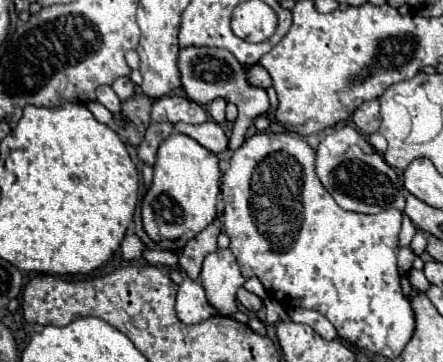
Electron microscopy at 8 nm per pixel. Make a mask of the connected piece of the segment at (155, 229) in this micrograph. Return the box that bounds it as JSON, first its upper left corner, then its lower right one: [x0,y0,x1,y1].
[141,132,221,252]

